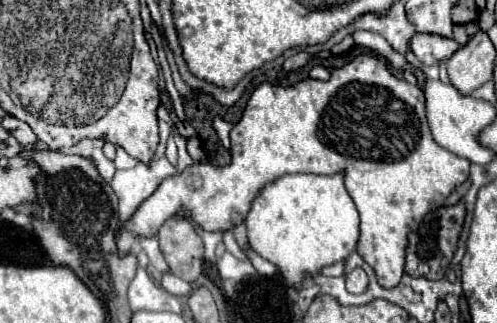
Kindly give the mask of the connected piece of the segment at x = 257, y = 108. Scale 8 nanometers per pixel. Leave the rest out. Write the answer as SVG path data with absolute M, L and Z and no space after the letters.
M359 54L343 68L335 68L327 82L301 80L293 86L277 86L263 82L251 94L241 120L231 130L233 162L223 168L201 168L199 162L185 168L177 176L165 178L153 196L149 196L135 216L123 224L117 234L119 254L127 254L137 236L155 234L163 222L177 214L197 220L205 230L229 230L245 220L255 194L271 180L283 174L311 172L311 174L345 174L345 188L357 204L361 216L361 236L357 244L359 256L375 270L383 288L393 288L401 282L405 268L407 236L415 232L423 218L439 208L451 190L463 184L469 176L471 162L441 148L433 138L425 118L425 98L417 84L397 80L387 64L373 54Z

